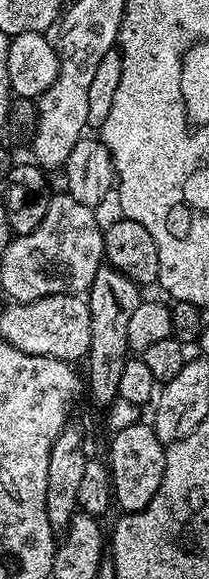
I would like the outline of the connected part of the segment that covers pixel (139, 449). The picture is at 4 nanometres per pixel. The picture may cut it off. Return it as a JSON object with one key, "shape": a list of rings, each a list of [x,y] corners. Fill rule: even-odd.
{"shape":[[[141,420],[130,424],[130,428],[122,428],[111,435],[112,443],[108,446],[106,465],[112,473],[112,496],[117,507],[129,514],[137,514],[150,500],[154,492],[162,484],[162,476],[166,468],[164,452],[165,443],[158,440],[155,429]]]}

